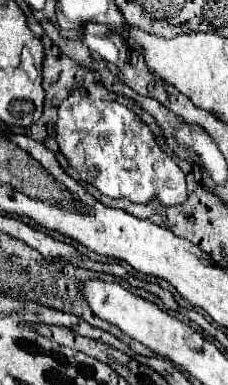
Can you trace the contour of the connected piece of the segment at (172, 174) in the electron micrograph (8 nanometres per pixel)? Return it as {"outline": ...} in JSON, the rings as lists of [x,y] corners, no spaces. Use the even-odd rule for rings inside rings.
{"outline":[[[71,93],[61,105],[59,105],[59,119],[57,119],[57,143],[69,165],[77,171],[81,181],[87,181],[95,185],[103,195],[113,199],[129,199],[133,203],[151,203],[159,201],[165,207],[181,205],[187,201],[187,181],[181,171],[181,167],[175,163],[173,157],[169,157],[157,143],[157,137],[153,135],[151,127],[145,125],[133,111],[129,111],[125,105],[117,101],[93,101],[89,97],[83,97],[81,93]]]}

